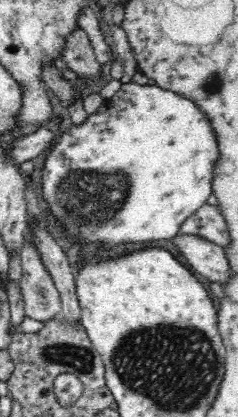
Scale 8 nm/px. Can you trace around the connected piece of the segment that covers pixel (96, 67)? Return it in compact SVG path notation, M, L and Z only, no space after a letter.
M80 27L68 37L62 60L83 81L86 79L94 81L102 73L102 65L94 56L92 41L90 41L86 31Z

